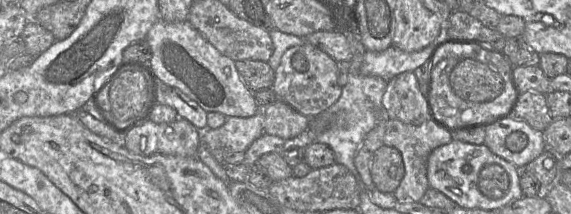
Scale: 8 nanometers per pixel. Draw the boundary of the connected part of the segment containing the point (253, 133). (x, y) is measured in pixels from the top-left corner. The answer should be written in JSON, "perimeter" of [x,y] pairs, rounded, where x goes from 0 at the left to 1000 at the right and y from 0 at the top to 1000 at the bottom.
{"perimeter":[[[461,509],[440,547],[398,547],[396,570],[380,603],[352,612],[352,664],[364,692],[382,762],[391,766],[394,729],[405,710],[429,710],[462,617]]]}

